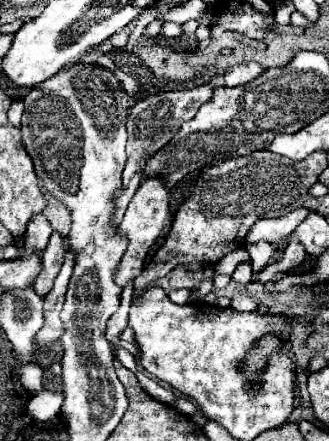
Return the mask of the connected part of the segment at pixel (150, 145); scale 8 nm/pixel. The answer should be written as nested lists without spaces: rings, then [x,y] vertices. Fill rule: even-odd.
[[[214,81],[210,83],[204,83],[200,87],[194,87],[194,89],[184,89],[184,91],[164,91],[164,93],[158,93],[158,95],[150,95],[142,101],[138,101],[132,111],[130,111],[130,117],[126,121],[126,129],[128,129],[128,143],[126,143],[126,167],[124,167],[124,173],[122,173],[122,185],[124,189],[120,189],[115,192],[114,199],[116,202],[116,211],[113,216],[113,223],[115,226],[120,225],[126,208],[132,199],[140,181],[144,179],[144,165],[148,163],[148,159],[160,151],[176,133],[178,129],[182,127],[182,123],[186,123],[188,119],[194,117],[194,113],[198,113],[200,105],[204,105],[206,101],[212,99],[212,93],[218,85]]]

